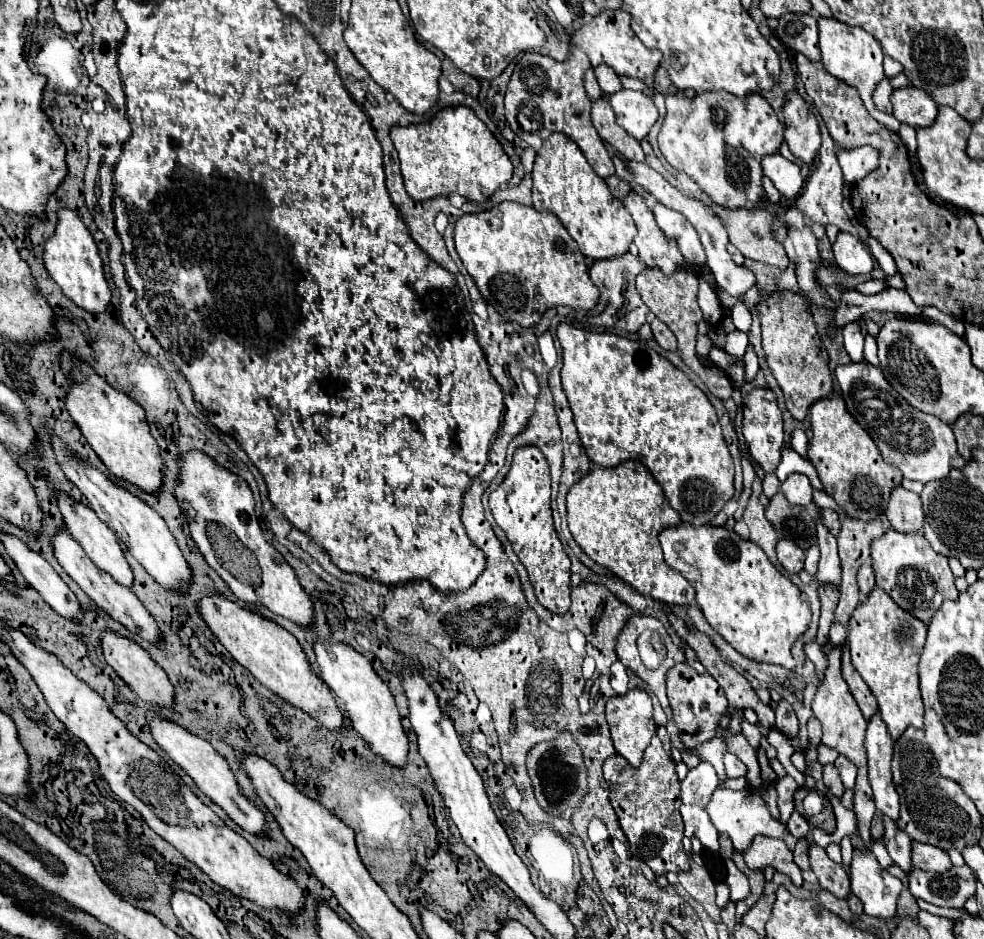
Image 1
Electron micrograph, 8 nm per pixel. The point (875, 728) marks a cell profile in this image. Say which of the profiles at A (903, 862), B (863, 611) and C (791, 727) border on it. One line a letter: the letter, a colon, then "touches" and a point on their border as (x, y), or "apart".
A: touches (888, 817)
B: touches (885, 725)
C: apart

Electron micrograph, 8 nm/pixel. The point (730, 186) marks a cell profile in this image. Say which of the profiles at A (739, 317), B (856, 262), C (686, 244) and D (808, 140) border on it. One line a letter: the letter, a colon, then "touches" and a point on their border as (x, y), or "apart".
A: apart
B: apart
C: apart
D: touches (784, 130)

